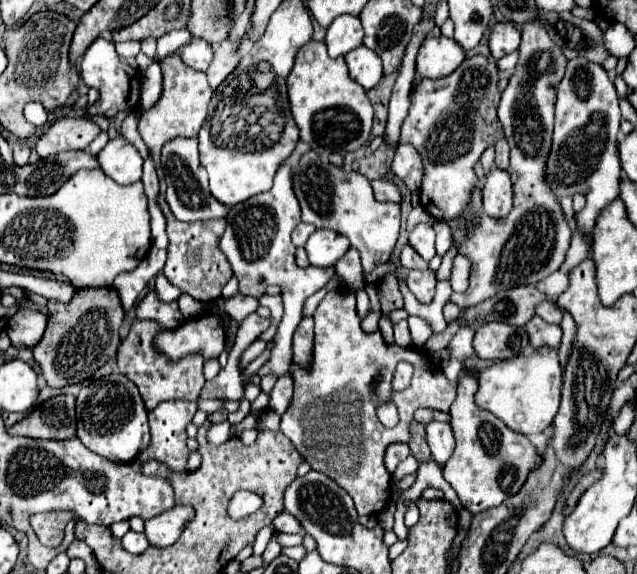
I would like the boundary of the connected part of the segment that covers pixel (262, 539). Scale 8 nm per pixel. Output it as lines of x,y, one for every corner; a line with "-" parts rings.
272,524
262,528
256,536
253,545
253,555
262,554
267,547
267,544
275,530

